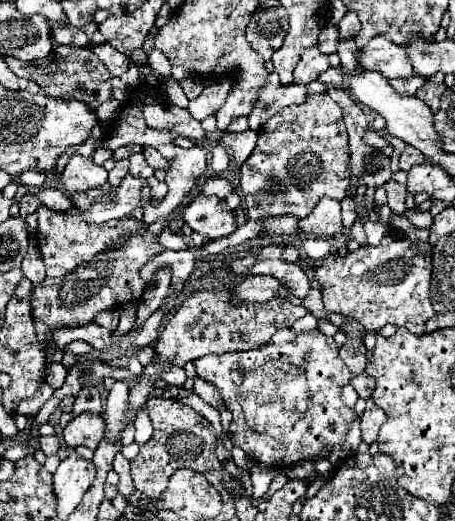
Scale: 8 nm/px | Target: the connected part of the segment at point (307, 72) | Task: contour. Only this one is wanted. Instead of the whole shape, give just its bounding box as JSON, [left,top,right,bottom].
[294,46,330,86]

